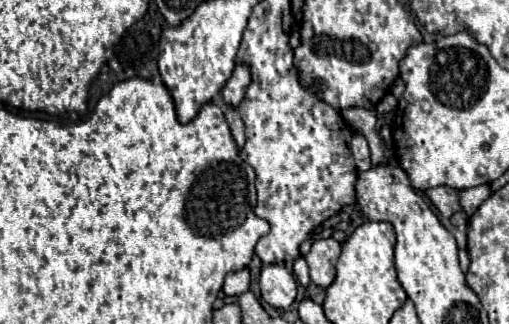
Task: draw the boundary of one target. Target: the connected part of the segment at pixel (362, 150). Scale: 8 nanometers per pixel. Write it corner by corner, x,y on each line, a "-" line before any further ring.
360,133
354,135
350,149
352,149
358,171
368,171
370,169
370,151
368,151
368,143
366,143
364,135
360,135

